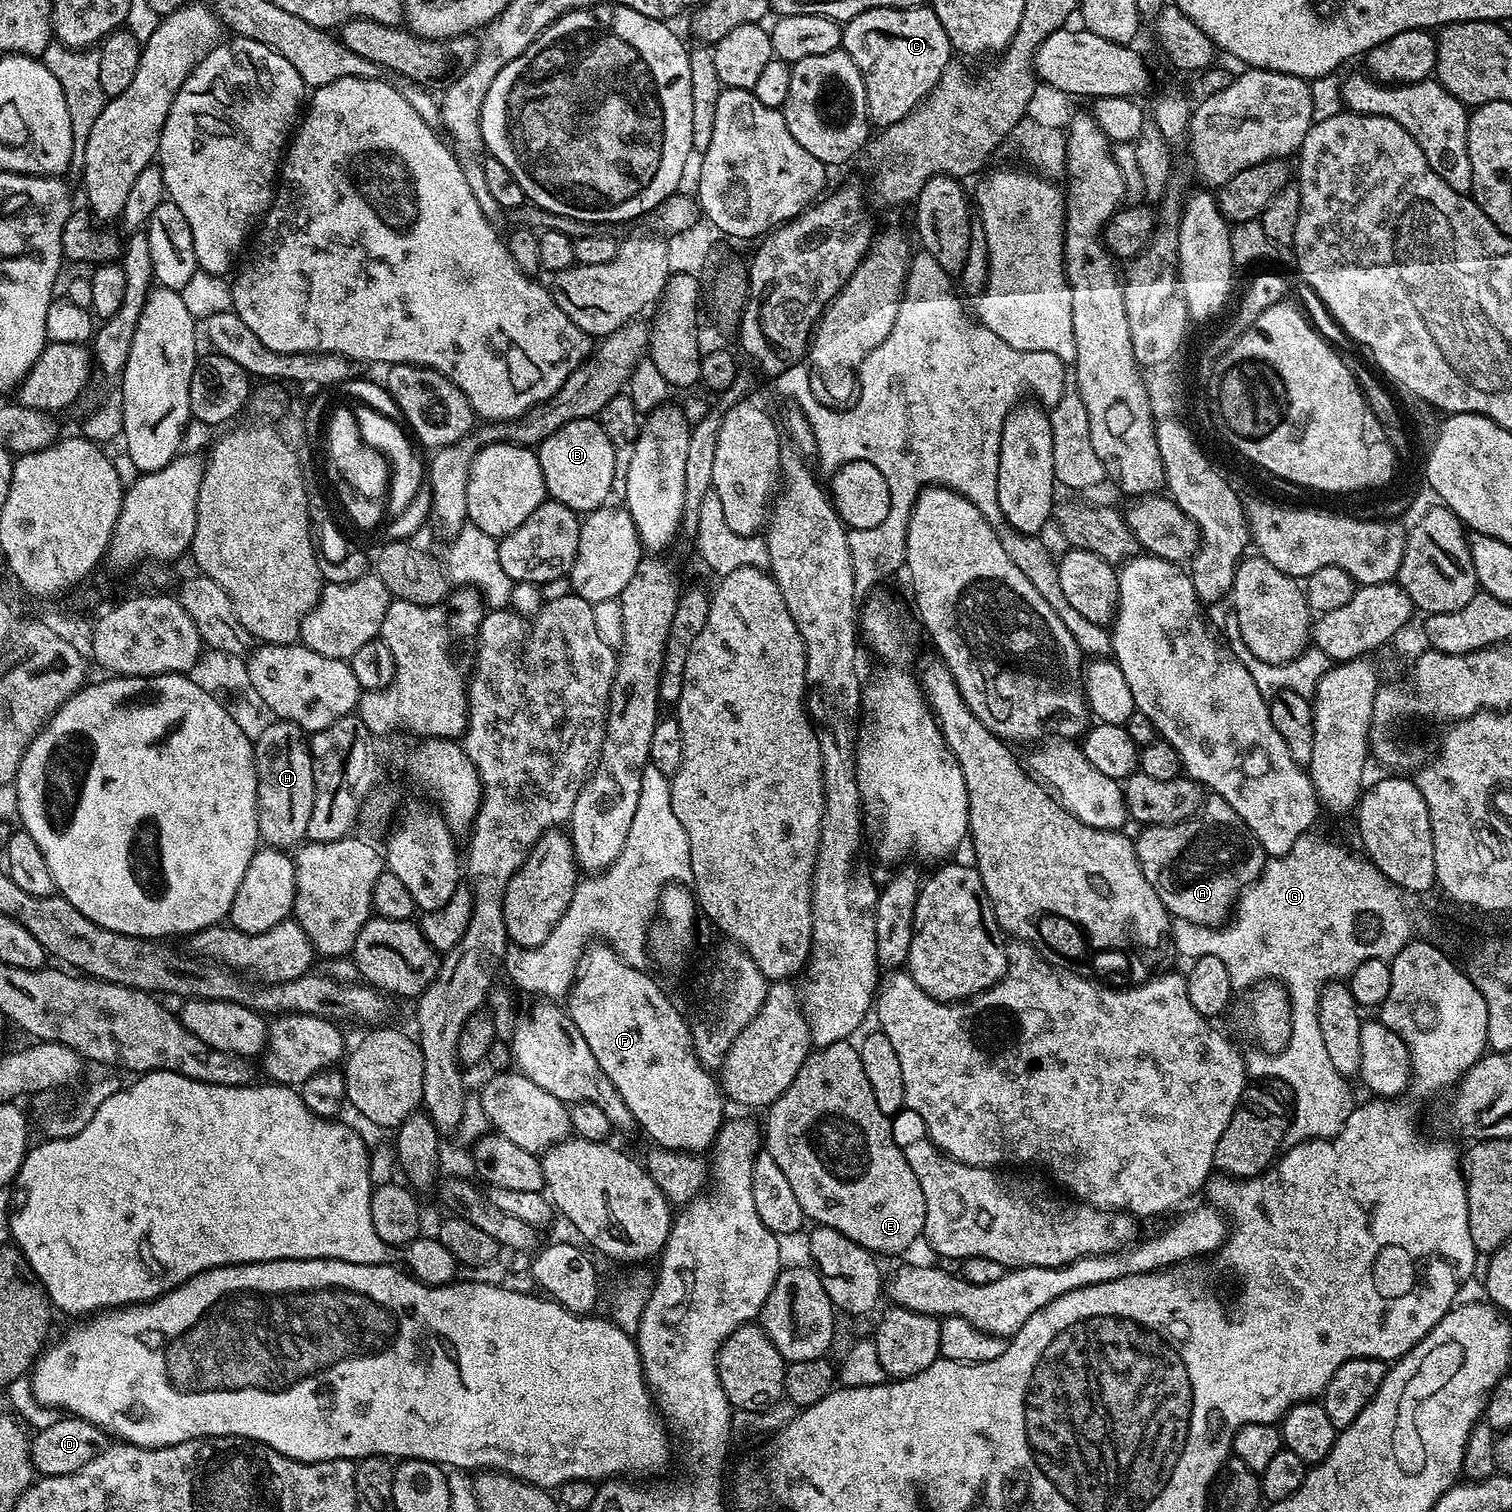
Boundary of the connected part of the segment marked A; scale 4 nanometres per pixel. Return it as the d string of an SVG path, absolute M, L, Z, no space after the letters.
M1209 795L1189 820L1177 824L1149 824L1135 837L1136 857L1154 886L1168 915L1195 924L1220 926L1229 919L1241 892L1255 882L1266 863L1266 853L1250 826L1238 818L1234 806Z

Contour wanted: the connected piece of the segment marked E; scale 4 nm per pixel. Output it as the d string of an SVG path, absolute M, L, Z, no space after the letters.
M851 1039L842 1040L834 1042L833 1045L817 1047L809 1052L806 1062L802 1062L802 1070L798 1070L798 1074L794 1074L794 1082L790 1082L790 1086L786 1086L786 1090L780 1097L768 1105L766 1109L768 1117L762 1120L762 1144L770 1154L770 1158L774 1158L774 1162L778 1162L782 1174L786 1174L786 1179L790 1182L790 1187L794 1189L794 1194L798 1198L798 1206L802 1206L805 1217L813 1225L838 1230L842 1234L846 1234L846 1238L858 1242L858 1246L862 1246L867 1252L873 1254L881 1254L880 1252L902 1254L906 1250L906 1246L923 1233L926 1222L926 1198L922 1194L920 1179L914 1174L914 1170L910 1170L910 1162L906 1162L901 1141L896 1141L896 1136L892 1133L893 1121L878 1108L877 1099L874 1098L870 1081L866 1078L866 1071L862 1066L859 1047L852 1043Z

